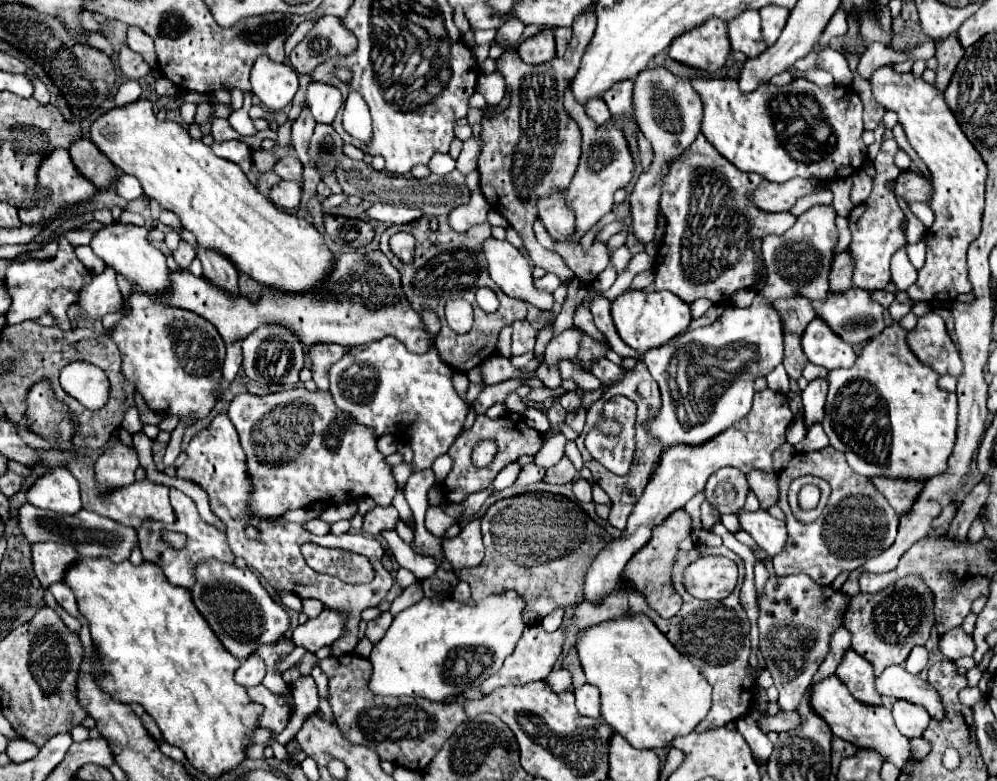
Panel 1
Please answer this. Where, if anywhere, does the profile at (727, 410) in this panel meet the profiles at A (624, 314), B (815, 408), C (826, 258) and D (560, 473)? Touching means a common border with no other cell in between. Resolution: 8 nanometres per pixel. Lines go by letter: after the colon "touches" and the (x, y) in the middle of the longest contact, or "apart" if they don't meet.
A: touches (655, 347)
B: apart
C: touches (764, 297)
D: apart

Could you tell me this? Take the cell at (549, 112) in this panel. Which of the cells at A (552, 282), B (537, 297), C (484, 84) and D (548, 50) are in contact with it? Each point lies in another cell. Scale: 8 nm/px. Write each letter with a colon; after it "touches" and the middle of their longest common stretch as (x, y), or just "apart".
A: touches (556, 275)
B: touches (527, 257)
C: touches (503, 78)
D: touches (529, 63)

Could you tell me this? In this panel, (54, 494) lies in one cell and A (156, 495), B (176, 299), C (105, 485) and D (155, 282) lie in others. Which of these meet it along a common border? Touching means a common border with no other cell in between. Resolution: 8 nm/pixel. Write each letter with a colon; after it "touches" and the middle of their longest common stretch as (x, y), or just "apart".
A: touches (78, 485)
B: apart
C: apart
D: apart

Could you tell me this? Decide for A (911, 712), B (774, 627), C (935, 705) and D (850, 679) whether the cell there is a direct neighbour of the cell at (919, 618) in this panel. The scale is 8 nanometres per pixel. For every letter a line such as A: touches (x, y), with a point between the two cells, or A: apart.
A: apart
B: touches (847, 611)
C: touches (888, 667)
D: touches (865, 659)

